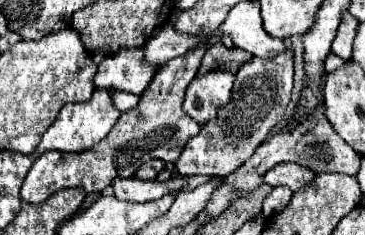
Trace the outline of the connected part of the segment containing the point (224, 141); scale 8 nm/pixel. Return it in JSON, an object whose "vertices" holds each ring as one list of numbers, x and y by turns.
{"vertices":[[286,49,272,59,254,57,244,67,240,67,234,81,232,101,218,111,216,121,206,123,196,137,188,139,180,159,176,161,178,173,226,177,242,167,242,163,246,163,246,159,254,155,258,145,264,143,282,123,284,107,290,101,292,75,292,49]]}

